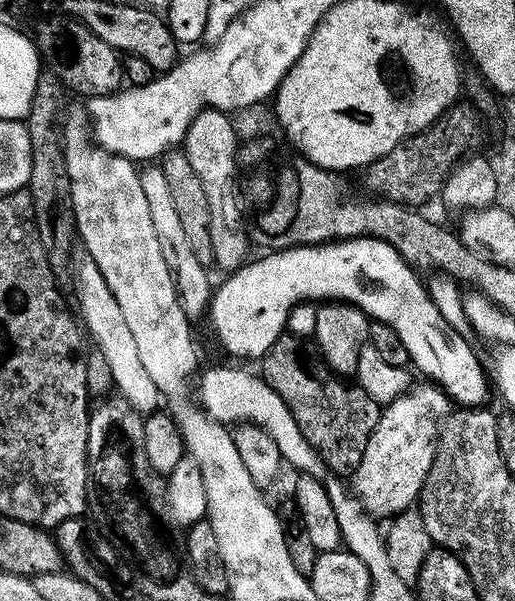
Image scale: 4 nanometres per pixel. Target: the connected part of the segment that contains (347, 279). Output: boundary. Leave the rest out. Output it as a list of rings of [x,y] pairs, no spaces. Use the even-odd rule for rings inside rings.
[[[361,235],[355,239],[339,239],[332,243],[320,243],[317,247],[288,247],[274,249],[263,259],[251,258],[236,271],[225,276],[222,284],[217,284],[208,308],[208,320],[214,326],[218,343],[230,355],[238,359],[261,360],[266,350],[287,330],[290,313],[303,301],[337,301],[351,303],[375,323],[392,325],[404,341],[410,354],[410,362],[423,371],[423,376],[441,387],[455,404],[478,407],[486,399],[486,371],[478,360],[476,352],[470,348],[463,332],[454,327],[436,309],[425,282],[418,280],[419,272],[390,243],[383,239],[373,239],[371,235]]]

